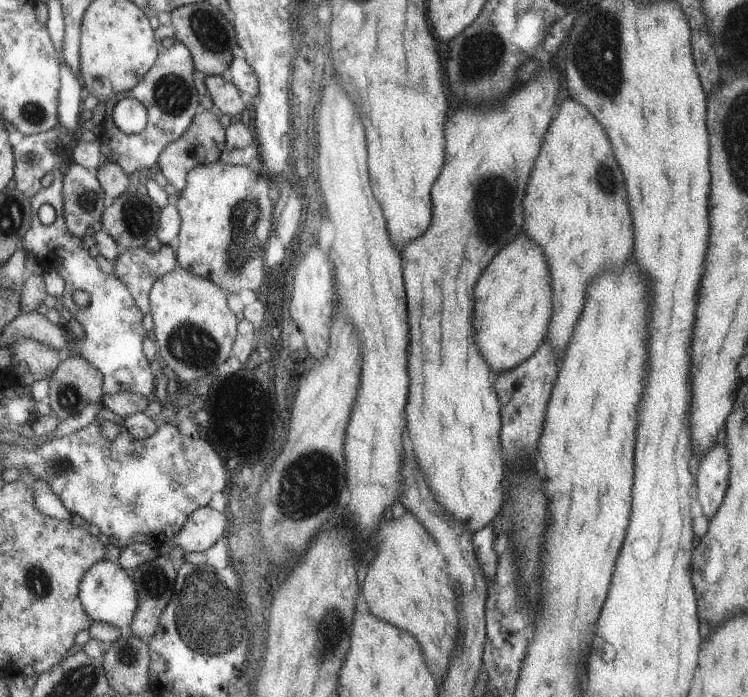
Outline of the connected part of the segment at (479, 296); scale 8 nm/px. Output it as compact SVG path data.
M518 236L488 266L488 274L476 286L476 330L480 330L480 350L488 354L492 370L502 374L526 361L543 344L550 322L550 276L542 250Z

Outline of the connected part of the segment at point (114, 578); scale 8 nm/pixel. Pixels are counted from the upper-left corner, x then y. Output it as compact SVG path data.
M104 559L104 562L92 565L79 588L79 598L92 621L111 624L120 631L123 627L130 627L135 620L135 614L139 610L139 586L132 572L118 561Z

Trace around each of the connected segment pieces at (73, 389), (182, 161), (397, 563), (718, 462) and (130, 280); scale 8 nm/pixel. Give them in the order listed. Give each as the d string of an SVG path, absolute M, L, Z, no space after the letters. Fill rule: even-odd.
M71 353L70 356L56 366L49 381L47 398L51 409L61 421L75 417L89 404L101 402L103 396L103 374L98 367L90 364L86 358Z
M201 110L196 115L192 126L182 137L168 145L159 156L159 170L167 178L167 182L181 191L187 185L187 174L198 165L206 165L219 160L224 150L224 128L216 116L217 110Z
M408 512L398 520L382 522L376 542L378 554L372 560L364 582L364 596L370 612L402 630L412 630L412 634L424 642L424 654L428 654L428 666L436 670L436 678L446 678L460 636L456 582L448 576L446 558L440 554L440 548L428 530Z
M723 430L719 434L716 444L708 454L697 459L696 478L698 479L699 494L698 502L704 508L704 514L712 518L716 510L720 508L726 488L728 488L728 476L730 476L730 451L727 447L727 434Z
M162 245L158 251L150 251L145 246L137 248L128 248L123 250L115 260L114 276L119 278L132 293L134 302L140 310L146 314L150 310L149 291L153 287L155 280L162 274L176 268L177 259L175 251L170 245Z

